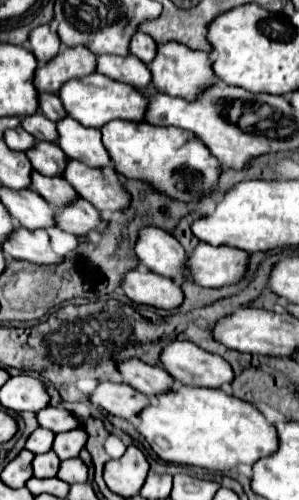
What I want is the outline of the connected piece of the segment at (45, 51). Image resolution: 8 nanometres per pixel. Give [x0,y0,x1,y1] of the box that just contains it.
[30,24,62,64]

